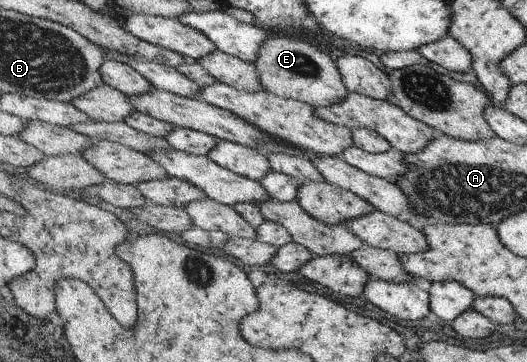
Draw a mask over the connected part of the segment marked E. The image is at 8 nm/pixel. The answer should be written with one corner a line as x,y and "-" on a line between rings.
297,36
271,37
264,42
259,57
253,62
260,71
260,82
265,91
307,102
317,108
327,108
346,99
349,93
337,62
319,47

